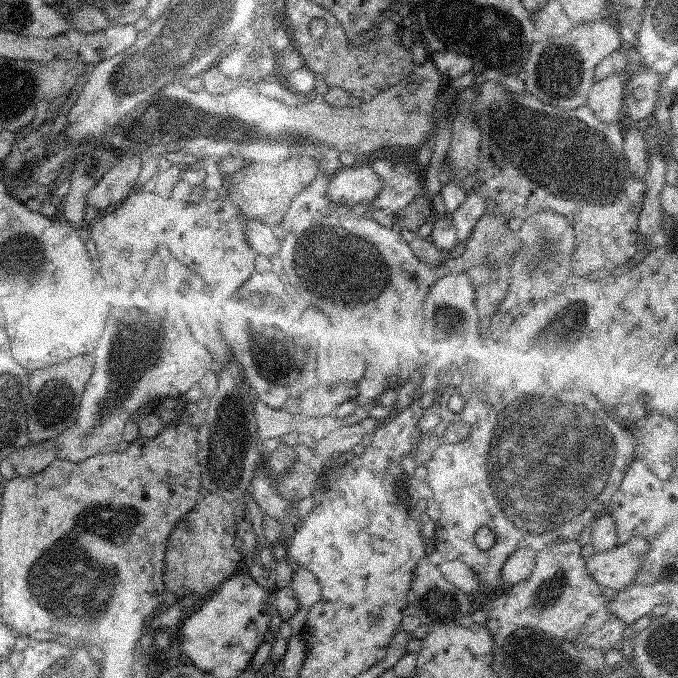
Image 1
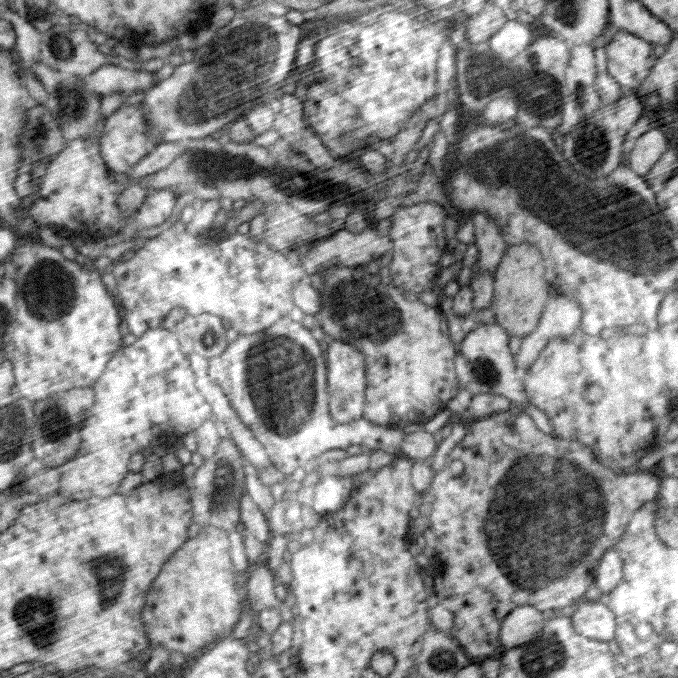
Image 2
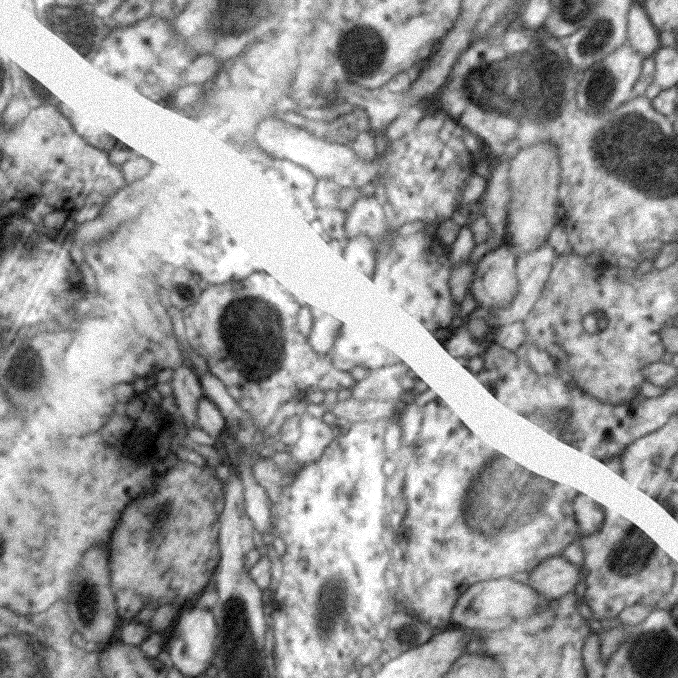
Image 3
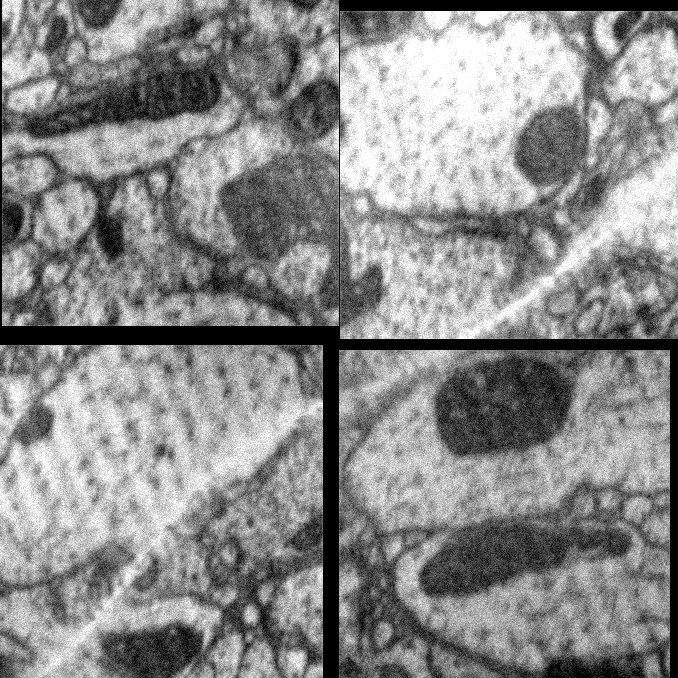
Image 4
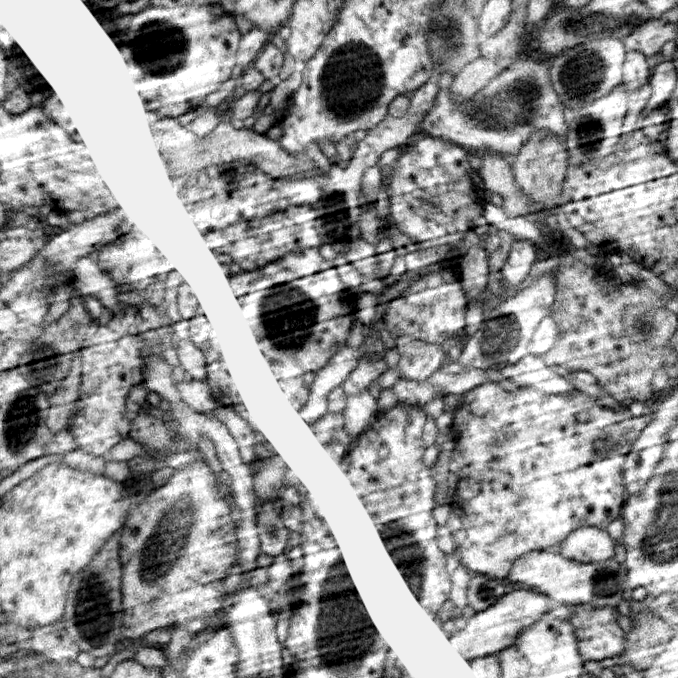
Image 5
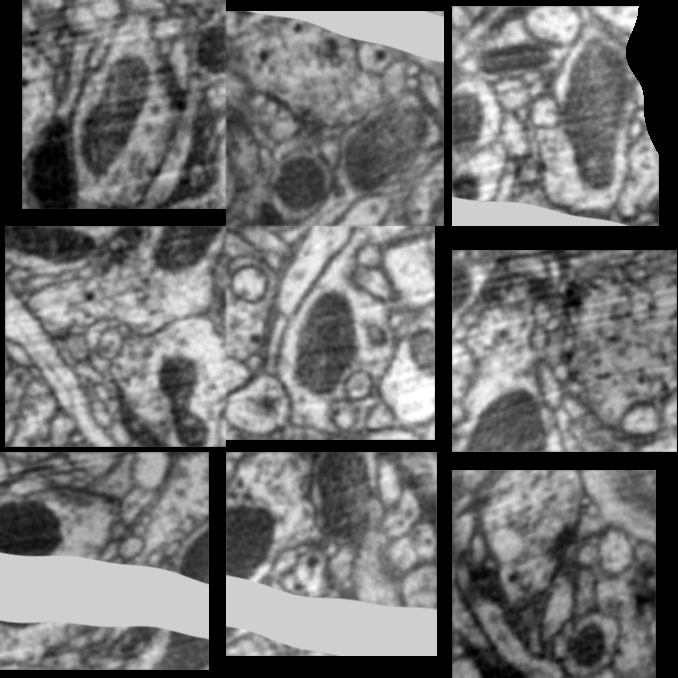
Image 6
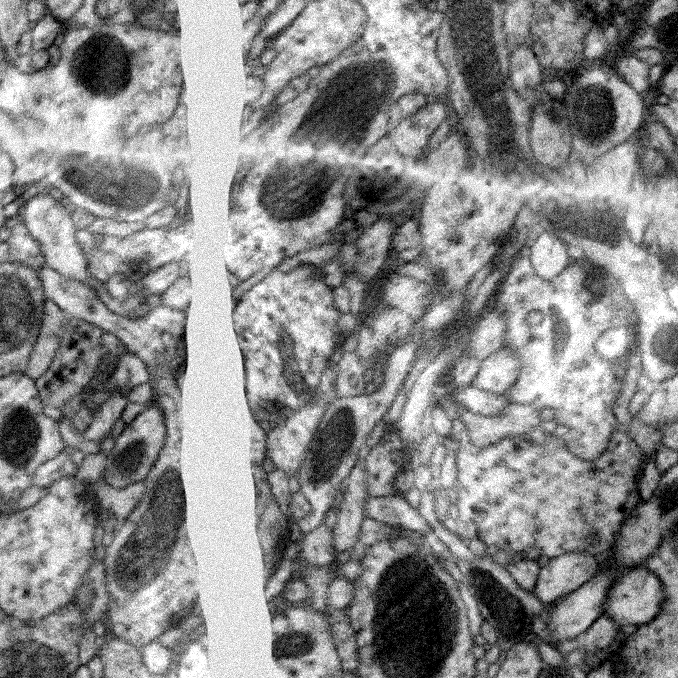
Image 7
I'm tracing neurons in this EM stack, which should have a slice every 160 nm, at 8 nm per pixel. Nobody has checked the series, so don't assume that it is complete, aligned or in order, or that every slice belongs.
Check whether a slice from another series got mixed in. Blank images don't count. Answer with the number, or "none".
4

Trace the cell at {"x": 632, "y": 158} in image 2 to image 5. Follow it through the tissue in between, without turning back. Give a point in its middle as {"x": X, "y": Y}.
{"x": 664, "y": 79}

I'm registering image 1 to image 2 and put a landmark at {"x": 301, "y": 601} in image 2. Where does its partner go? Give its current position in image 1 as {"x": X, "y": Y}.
{"x": 311, "y": 557}

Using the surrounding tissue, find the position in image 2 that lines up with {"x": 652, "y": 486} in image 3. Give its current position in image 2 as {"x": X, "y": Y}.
{"x": 661, "y": 553}

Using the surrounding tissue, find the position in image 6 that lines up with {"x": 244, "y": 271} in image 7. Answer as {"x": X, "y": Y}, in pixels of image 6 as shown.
{"x": 142, "y": 326}

